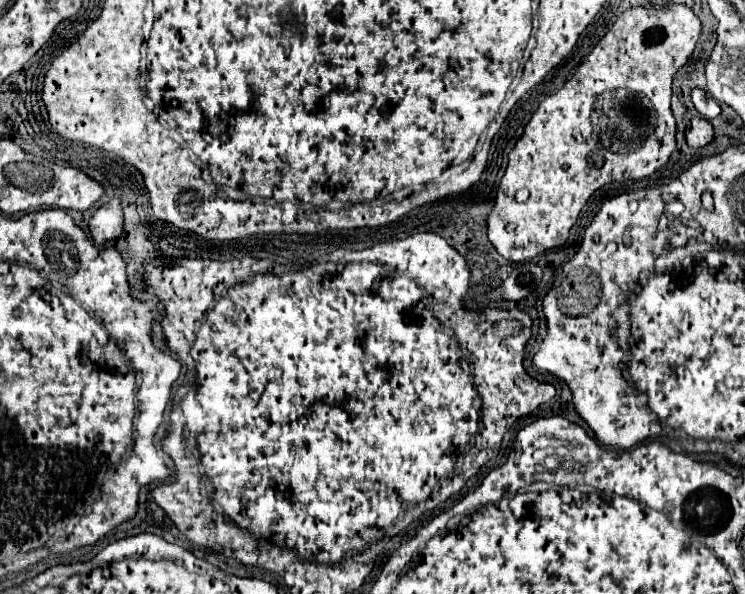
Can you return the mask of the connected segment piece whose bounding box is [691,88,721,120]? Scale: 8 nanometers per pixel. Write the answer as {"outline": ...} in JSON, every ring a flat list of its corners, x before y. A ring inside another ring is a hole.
{"outline":[[695,88,695,90,693,90,693,94,691,94,691,98,693,98,693,104,695,104,697,112,699,112,703,118,713,120,713,118,717,118,717,116,721,114,719,104,717,104,711,96,707,96,703,90]]}

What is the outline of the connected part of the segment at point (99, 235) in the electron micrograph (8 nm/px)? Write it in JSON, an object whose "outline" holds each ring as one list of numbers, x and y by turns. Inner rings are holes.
{"outline":[[111,200,111,202,103,204,95,212,95,216,89,220,91,236,99,246,107,244,111,240,119,240,123,234,123,212,115,204,119,204,119,200]]}

